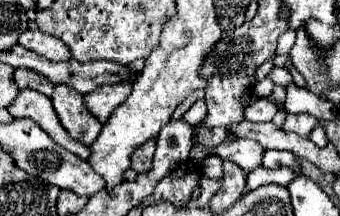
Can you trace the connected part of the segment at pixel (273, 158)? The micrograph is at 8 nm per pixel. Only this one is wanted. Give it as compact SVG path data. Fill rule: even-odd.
M266 150L264 156L262 156L262 166L264 168L276 168L276 166L288 166L292 168L296 174L302 174L300 172L300 166L294 158L294 154L290 152L278 152L278 150Z

